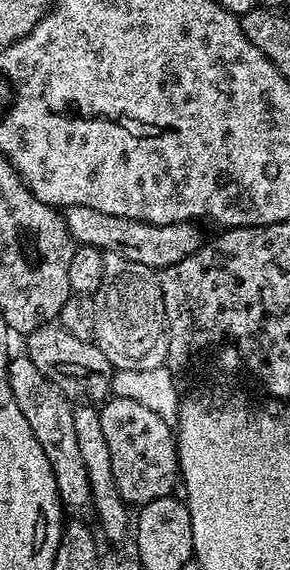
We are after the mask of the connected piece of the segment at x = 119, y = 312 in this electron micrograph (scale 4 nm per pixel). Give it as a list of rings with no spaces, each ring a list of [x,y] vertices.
[[[103,252],[105,274],[97,296],[97,326],[93,343],[109,358],[115,370],[153,370],[167,364],[167,315],[156,269],[129,262],[121,254]]]

